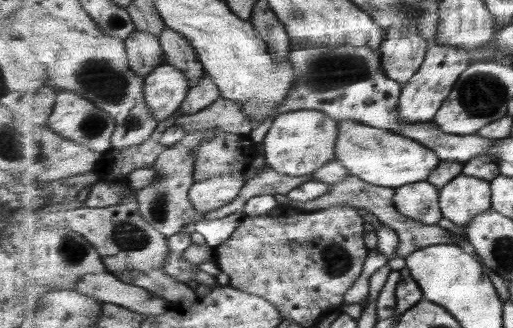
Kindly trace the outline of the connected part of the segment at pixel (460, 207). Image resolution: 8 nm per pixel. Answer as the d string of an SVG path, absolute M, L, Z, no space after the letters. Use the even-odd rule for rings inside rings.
M461 175L441 189L441 209L445 218L465 229L478 215L493 208L493 185L490 180Z

